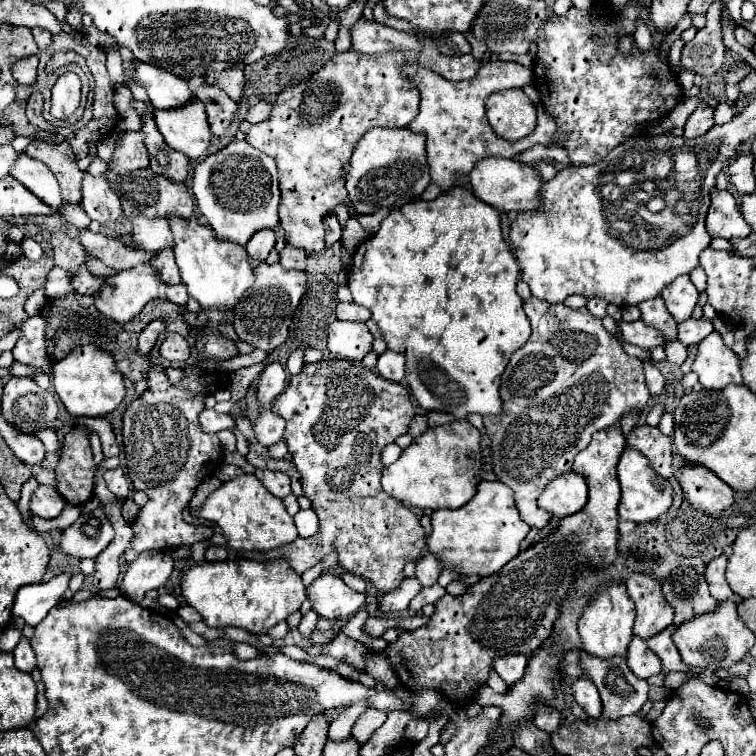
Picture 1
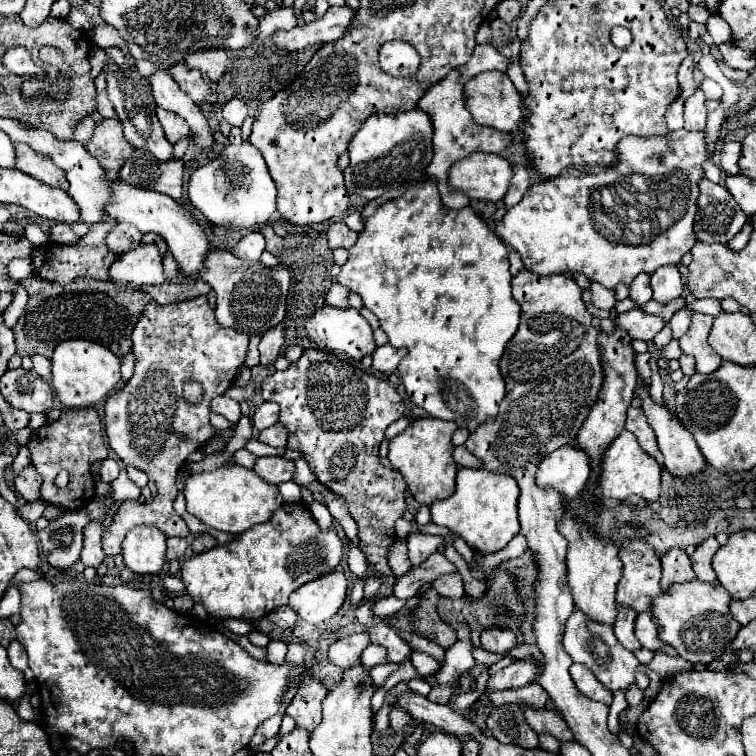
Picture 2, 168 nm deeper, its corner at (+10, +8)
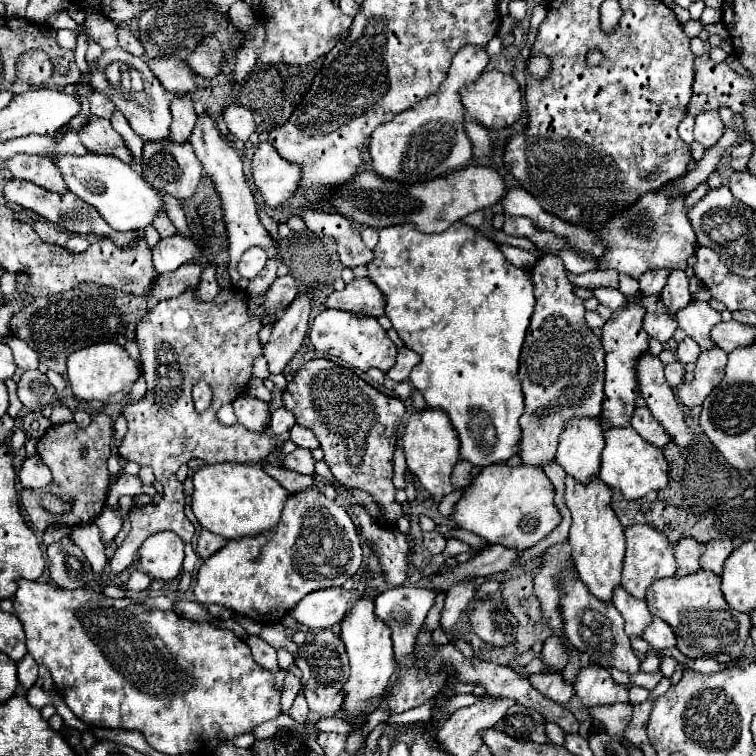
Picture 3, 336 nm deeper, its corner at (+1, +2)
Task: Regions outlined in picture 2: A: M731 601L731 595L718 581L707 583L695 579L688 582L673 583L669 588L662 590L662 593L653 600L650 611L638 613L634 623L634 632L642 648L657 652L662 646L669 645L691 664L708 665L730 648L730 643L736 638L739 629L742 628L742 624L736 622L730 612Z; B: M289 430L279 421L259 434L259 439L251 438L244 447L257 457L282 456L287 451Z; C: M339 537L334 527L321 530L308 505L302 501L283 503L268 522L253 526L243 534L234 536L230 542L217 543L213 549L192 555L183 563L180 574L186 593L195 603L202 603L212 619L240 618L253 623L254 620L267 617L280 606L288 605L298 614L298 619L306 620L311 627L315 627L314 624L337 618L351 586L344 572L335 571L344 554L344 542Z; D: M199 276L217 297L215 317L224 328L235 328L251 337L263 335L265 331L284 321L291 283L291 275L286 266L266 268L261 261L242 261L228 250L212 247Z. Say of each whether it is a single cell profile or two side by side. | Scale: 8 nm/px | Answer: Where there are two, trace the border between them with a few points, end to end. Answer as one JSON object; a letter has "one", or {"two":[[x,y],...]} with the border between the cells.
{"A":{"two":[[650,610],[659,637],[664,644]]},"B":{"two":[[258,440],[271,446],[285,446]]},"C":{"two":[[334,571],[317,577],[295,589],[287,598],[288,604]]},"D":"one"}

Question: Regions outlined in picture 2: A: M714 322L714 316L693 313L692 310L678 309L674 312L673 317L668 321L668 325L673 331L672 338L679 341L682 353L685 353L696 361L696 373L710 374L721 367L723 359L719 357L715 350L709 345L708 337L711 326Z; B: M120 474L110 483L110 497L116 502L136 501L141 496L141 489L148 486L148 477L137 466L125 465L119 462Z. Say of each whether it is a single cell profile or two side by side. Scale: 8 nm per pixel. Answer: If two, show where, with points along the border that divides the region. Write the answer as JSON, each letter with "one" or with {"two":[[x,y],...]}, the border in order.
{"A":{"two":[[694,313],[689,318],[688,327],[678,340]]},"B":{"two":[[126,465],[127,476],[141,488]]}}

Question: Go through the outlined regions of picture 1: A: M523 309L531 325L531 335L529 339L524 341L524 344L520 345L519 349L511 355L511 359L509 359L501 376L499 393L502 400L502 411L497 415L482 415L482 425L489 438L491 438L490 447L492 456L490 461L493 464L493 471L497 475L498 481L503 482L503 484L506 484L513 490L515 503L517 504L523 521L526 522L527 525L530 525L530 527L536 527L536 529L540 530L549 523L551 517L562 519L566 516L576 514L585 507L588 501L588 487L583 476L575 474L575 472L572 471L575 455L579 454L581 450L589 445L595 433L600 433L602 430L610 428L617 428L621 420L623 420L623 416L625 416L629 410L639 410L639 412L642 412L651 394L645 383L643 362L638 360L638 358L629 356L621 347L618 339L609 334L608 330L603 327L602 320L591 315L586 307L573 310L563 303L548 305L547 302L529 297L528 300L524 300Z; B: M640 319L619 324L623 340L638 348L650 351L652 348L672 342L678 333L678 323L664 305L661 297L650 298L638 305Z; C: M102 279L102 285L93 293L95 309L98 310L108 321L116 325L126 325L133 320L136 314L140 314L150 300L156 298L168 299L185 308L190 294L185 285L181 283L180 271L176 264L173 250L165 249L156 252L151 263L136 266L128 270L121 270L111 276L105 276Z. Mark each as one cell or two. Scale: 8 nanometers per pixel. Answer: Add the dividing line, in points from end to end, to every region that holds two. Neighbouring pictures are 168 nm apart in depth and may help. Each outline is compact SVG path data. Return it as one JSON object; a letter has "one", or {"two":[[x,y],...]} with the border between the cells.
{"A":{"two":[[572,471],[555,477],[538,496],[537,505],[550,517]]},"B":{"two":[[639,319],[642,319],[650,327],[656,328],[662,334],[665,343]]},"C":{"two":[[151,263],[164,285],[180,283]]}}

